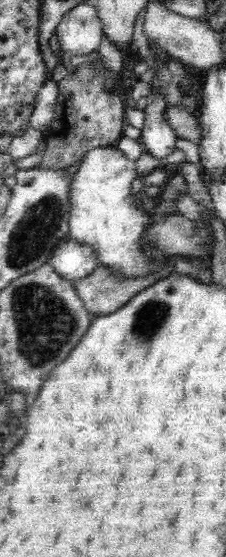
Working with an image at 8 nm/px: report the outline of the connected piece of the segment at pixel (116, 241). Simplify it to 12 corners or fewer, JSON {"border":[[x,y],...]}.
{"border":[[86,150],[69,181],[69,235],[118,276],[155,265],[130,196],[135,161]]}

